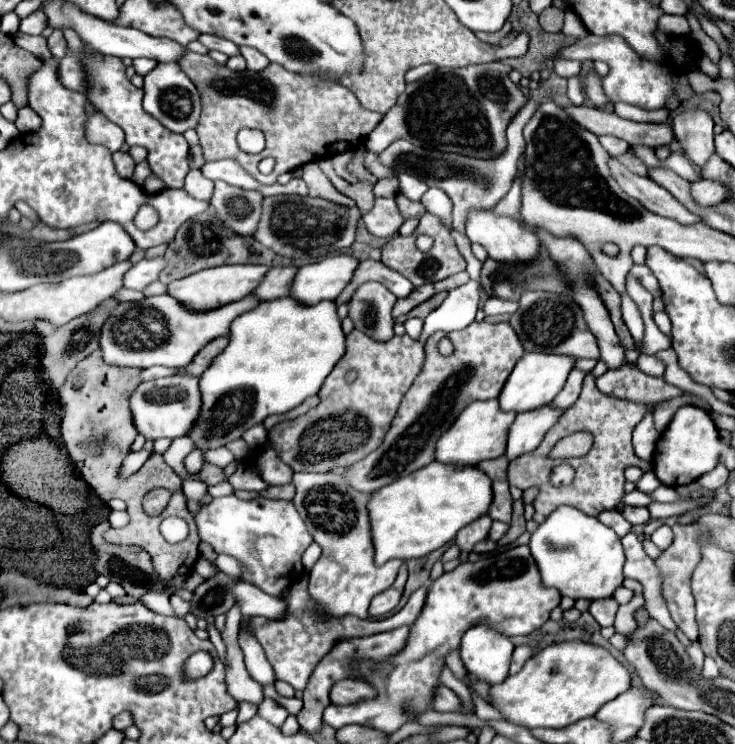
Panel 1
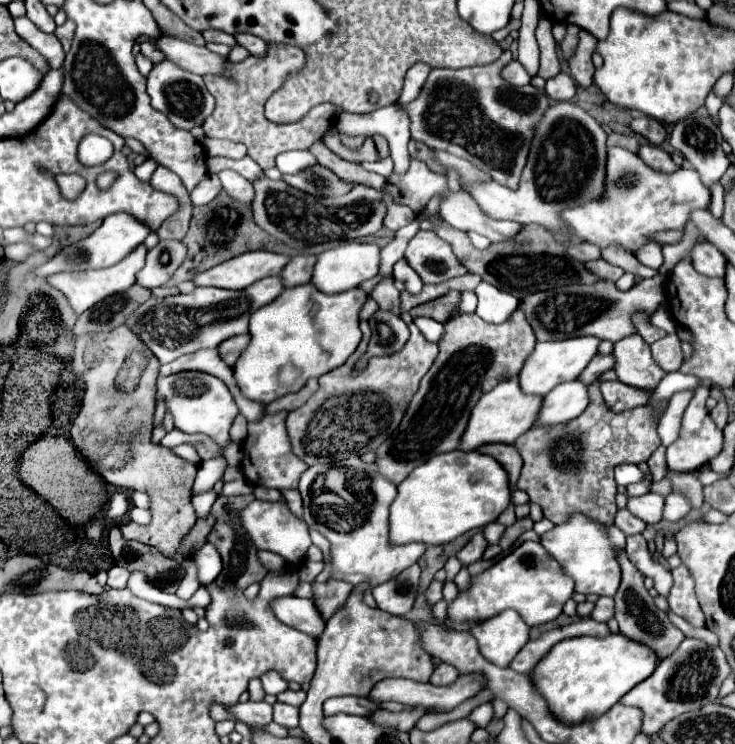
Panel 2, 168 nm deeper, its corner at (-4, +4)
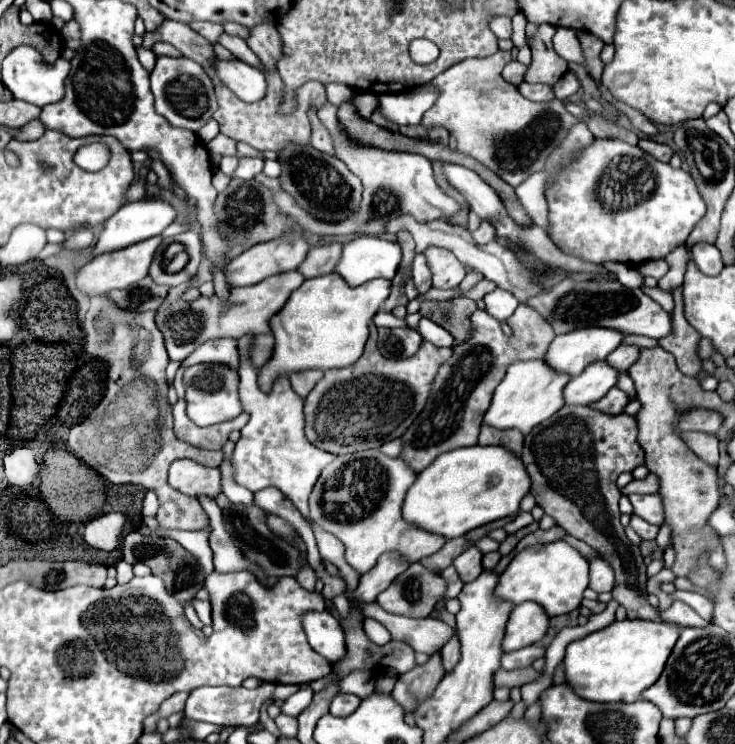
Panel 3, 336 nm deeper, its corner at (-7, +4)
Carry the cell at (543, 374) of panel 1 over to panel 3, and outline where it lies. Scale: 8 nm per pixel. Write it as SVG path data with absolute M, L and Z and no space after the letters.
M579 328L575 332L557 336L551 342L545 360L551 368L577 376L591 362L605 360L621 344L623 338L623 332L609 328Z

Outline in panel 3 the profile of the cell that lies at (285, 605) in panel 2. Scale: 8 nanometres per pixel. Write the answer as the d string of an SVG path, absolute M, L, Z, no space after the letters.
M327 610L303 614L303 628L307 632L307 638L313 650L325 656L331 664L343 658L343 652L345 652L343 628L341 628L341 622L333 618Z

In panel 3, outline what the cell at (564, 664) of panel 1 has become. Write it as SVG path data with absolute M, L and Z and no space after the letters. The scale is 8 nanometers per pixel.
M621 620L567 646L567 684L591 702L635 702L661 676L665 662L679 638L679 626L671 622Z

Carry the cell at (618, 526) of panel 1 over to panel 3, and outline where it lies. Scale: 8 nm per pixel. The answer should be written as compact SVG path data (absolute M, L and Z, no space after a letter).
M631 516L629 526L631 526L643 540L655 540L655 536L657 536L657 532L659 532L659 526L653 526L653 524L641 520L639 516Z

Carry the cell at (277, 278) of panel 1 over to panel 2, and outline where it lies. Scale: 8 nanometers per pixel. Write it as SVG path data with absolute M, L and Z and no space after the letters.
M294 256L294 258L284 266L284 270L280 272L282 284L284 284L286 288L292 288L292 286L310 282L314 262L316 262L316 256Z

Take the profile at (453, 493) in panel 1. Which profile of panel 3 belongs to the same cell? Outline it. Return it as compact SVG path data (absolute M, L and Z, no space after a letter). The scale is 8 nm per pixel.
M503 446L457 448L439 456L431 466L419 472L415 484L407 492L407 498L403 504L403 518L417 524L423 530L441 534L445 538L457 538L487 522L515 516L519 512L521 498L529 490L531 490L531 478L527 476L527 470L523 468L521 458L515 456L515 452L507 452L507 448Z

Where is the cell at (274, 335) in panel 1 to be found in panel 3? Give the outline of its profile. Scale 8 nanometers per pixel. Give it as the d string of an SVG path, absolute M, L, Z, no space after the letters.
M327 274L305 280L291 292L287 304L271 318L275 336L273 358L259 370L261 390L269 390L279 376L301 370L345 368L359 360L369 338L369 324L391 294L391 280L369 280L361 286L349 286L339 274Z

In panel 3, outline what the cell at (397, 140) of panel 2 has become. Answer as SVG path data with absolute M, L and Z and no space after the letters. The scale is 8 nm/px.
M433 84L401 92L401 94L381 94L379 102L383 114L395 124L419 124L423 114L435 104L439 90Z

